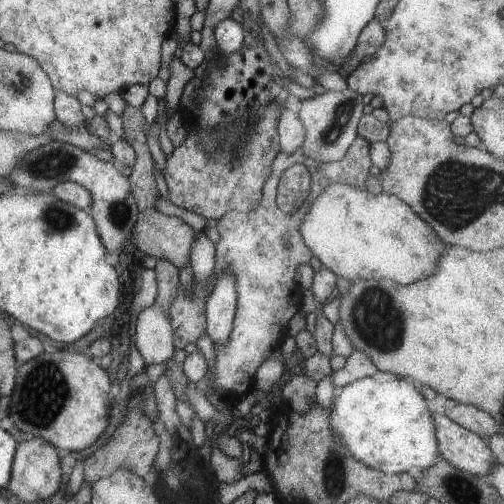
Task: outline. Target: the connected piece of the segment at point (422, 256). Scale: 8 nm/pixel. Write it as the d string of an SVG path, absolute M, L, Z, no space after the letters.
M333 182L329 186L325 186L325 190L321 190L321 194L315 194L314 197L310 195L307 198L307 212L303 214L301 222L298 225L299 232L301 233L303 242L305 246L309 248L313 256L316 256L320 260L320 264L325 268L328 268L337 277L345 278L347 280L354 281L355 279L389 279L393 282L399 283L400 285L406 285L419 279L424 279L429 277L436 270L436 264L438 263L438 258L440 254L444 251L445 246L443 242L439 239L437 233L424 221L421 220L411 210L410 206L407 206L405 202L399 200L397 196L393 194L385 194L385 192L379 192L379 194L371 194L367 190L361 190L361 188L356 188L355 185L341 184L341 182Z

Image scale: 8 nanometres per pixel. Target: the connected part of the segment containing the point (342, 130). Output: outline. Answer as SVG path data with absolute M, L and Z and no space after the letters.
M349 88L339 92L328 91L320 95L301 100L297 118L303 124L305 134L301 142L301 152L305 158L315 162L327 163L339 160L356 137L355 128L361 118L361 95Z

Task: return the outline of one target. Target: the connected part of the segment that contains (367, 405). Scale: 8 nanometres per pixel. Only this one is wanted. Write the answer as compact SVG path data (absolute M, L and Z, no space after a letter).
M360 378L335 391L328 421L330 429L356 461L384 473L404 473L411 466L426 469L438 456L432 414L411 381L391 380L385 384Z

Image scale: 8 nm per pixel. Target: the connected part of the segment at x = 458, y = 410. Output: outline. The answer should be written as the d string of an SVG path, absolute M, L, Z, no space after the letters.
M446 399L444 414L449 420L456 422L459 426L466 428L469 432L475 433L481 438L486 439L495 433L499 433L495 419L477 407Z

